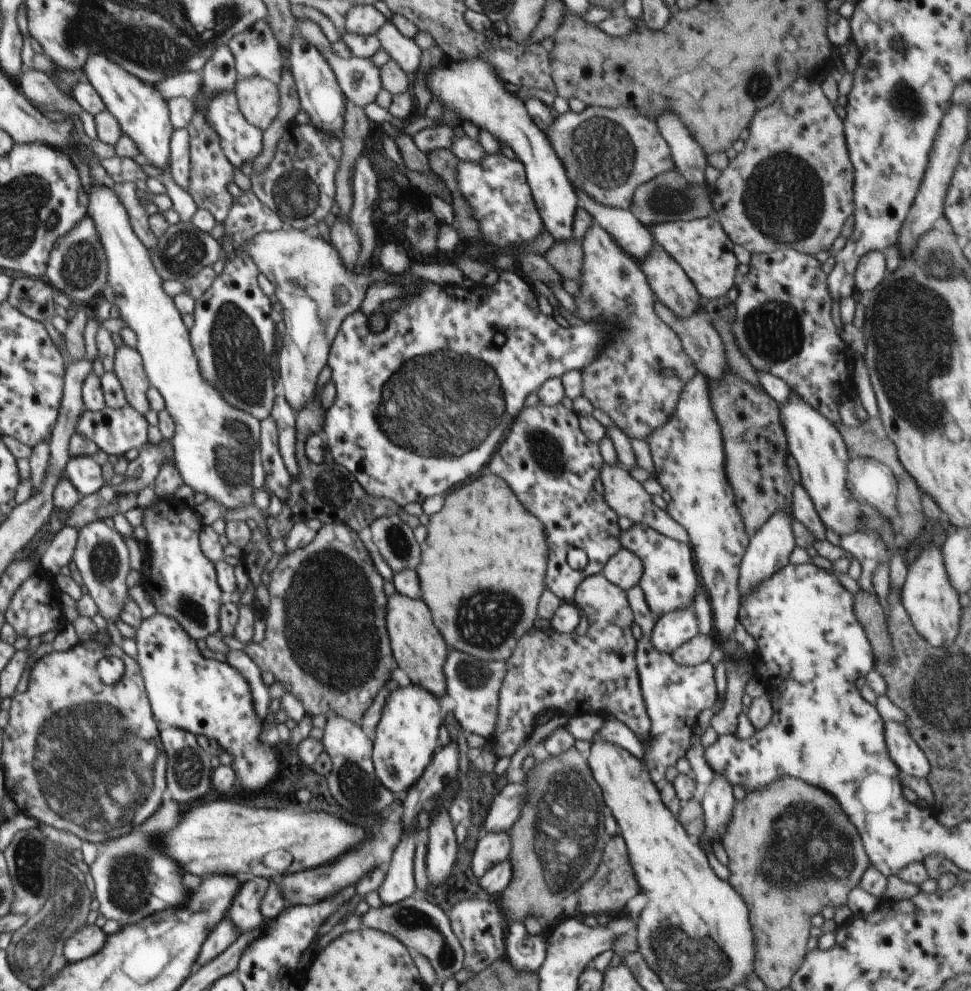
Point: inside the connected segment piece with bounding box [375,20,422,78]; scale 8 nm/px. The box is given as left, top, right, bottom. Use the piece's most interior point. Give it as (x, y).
(403, 50)

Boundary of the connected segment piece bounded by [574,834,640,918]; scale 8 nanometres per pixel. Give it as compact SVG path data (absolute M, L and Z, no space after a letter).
M620 834L612 837L603 848L603 855L592 878L589 878L579 890L580 893L579 903L577 910L574 912L576 916L582 917L586 915L598 916L601 914L607 914L609 916L619 915L622 913L626 902L630 898L634 898L634 894L640 892L638 888L638 882L634 876L634 870L630 868L630 862L628 862L628 852L626 852L626 844L622 840Z

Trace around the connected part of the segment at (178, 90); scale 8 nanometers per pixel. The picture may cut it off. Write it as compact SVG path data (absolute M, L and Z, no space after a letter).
M192 70L185 73L166 77L162 82L154 85L167 98L186 97L189 99L198 98L202 85L204 84L203 74L200 70Z

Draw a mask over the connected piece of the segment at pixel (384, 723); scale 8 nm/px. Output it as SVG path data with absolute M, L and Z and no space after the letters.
M411 684L407 688L399 686L385 700L381 719L376 727L372 760L376 776L386 788L390 788L390 792L406 792L422 776L438 746L443 713L438 705L438 698L418 685Z

